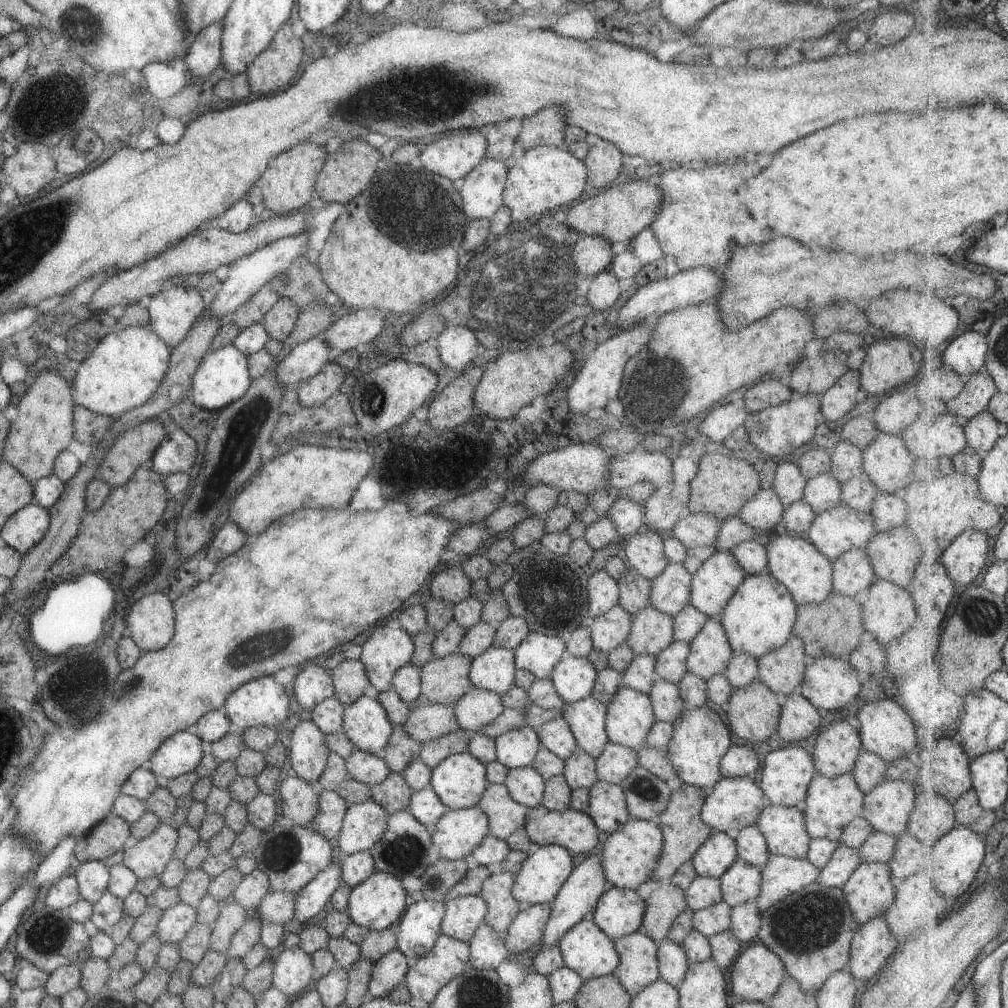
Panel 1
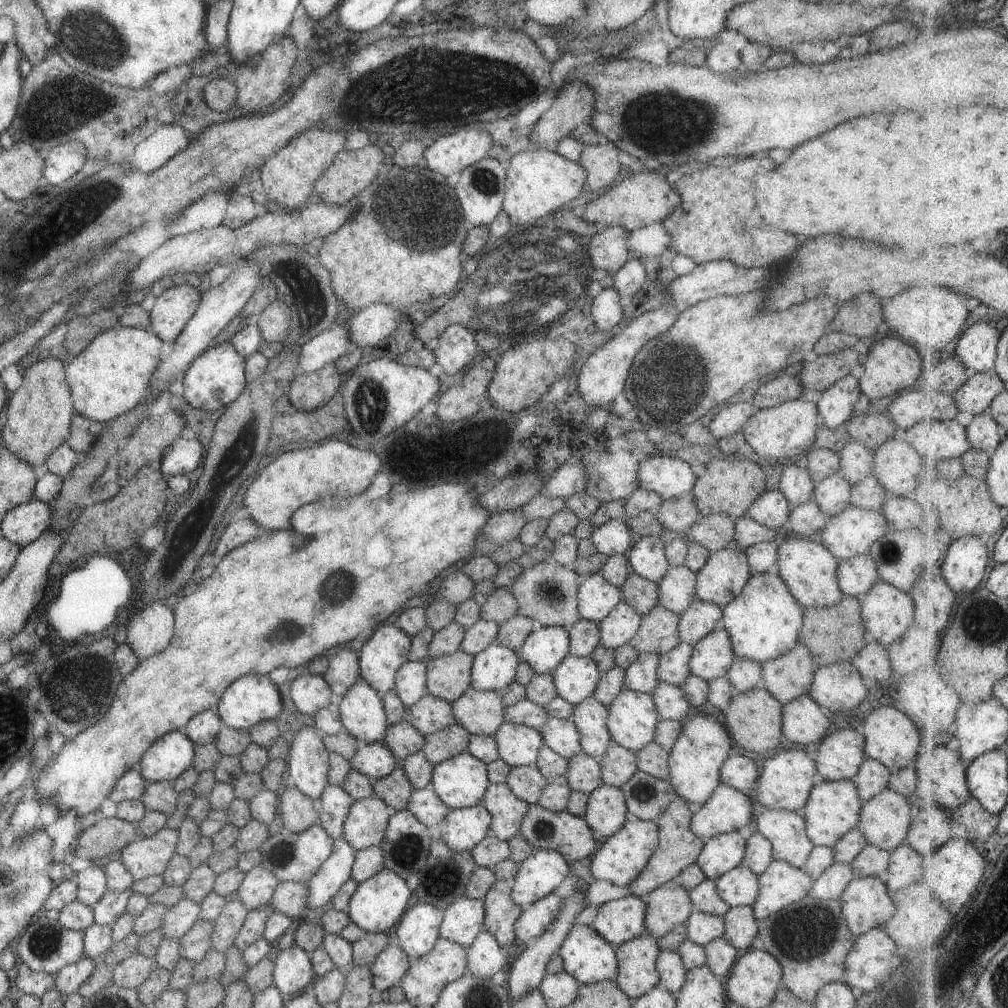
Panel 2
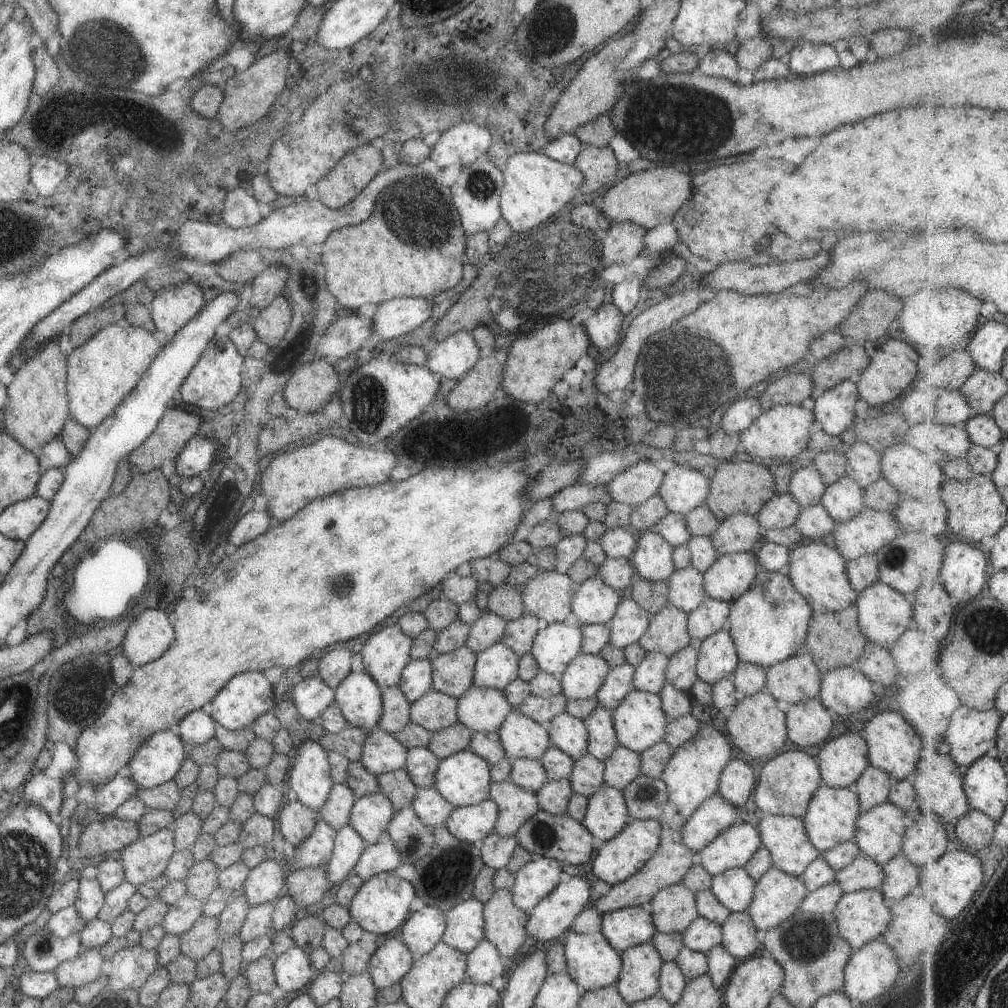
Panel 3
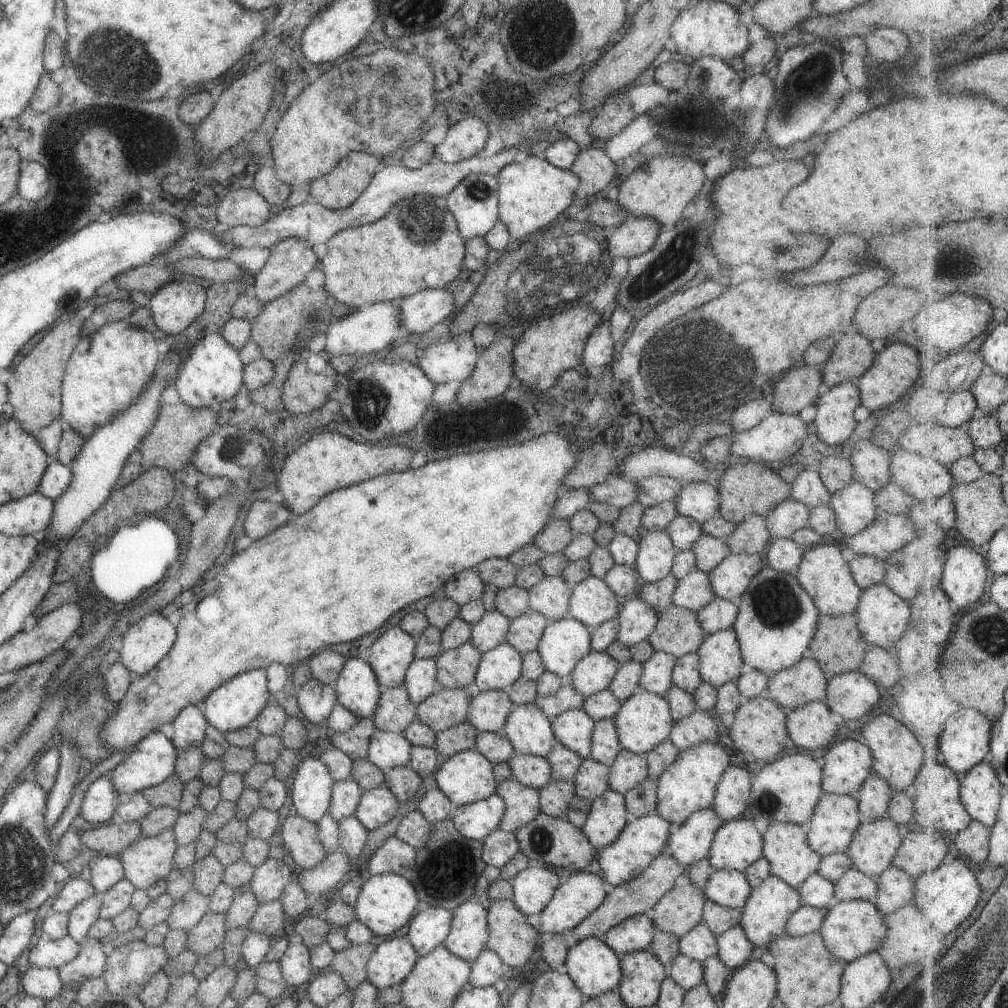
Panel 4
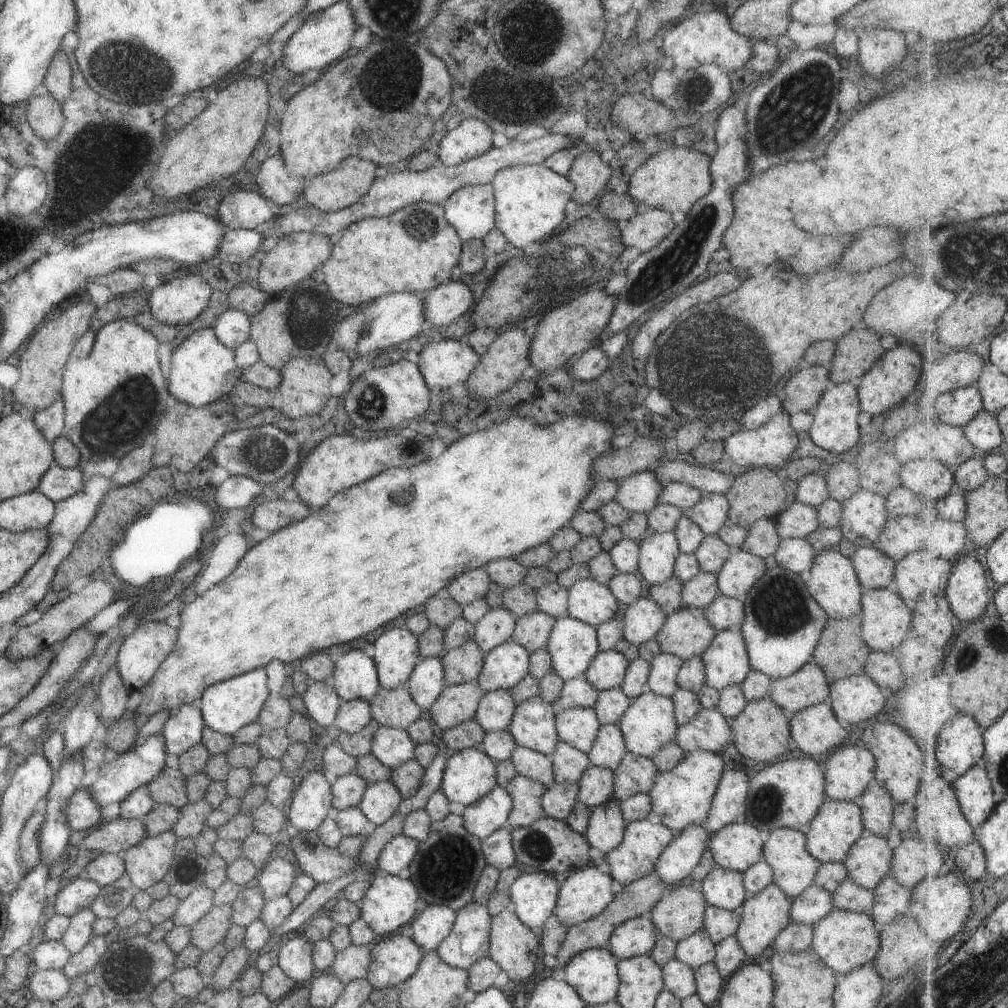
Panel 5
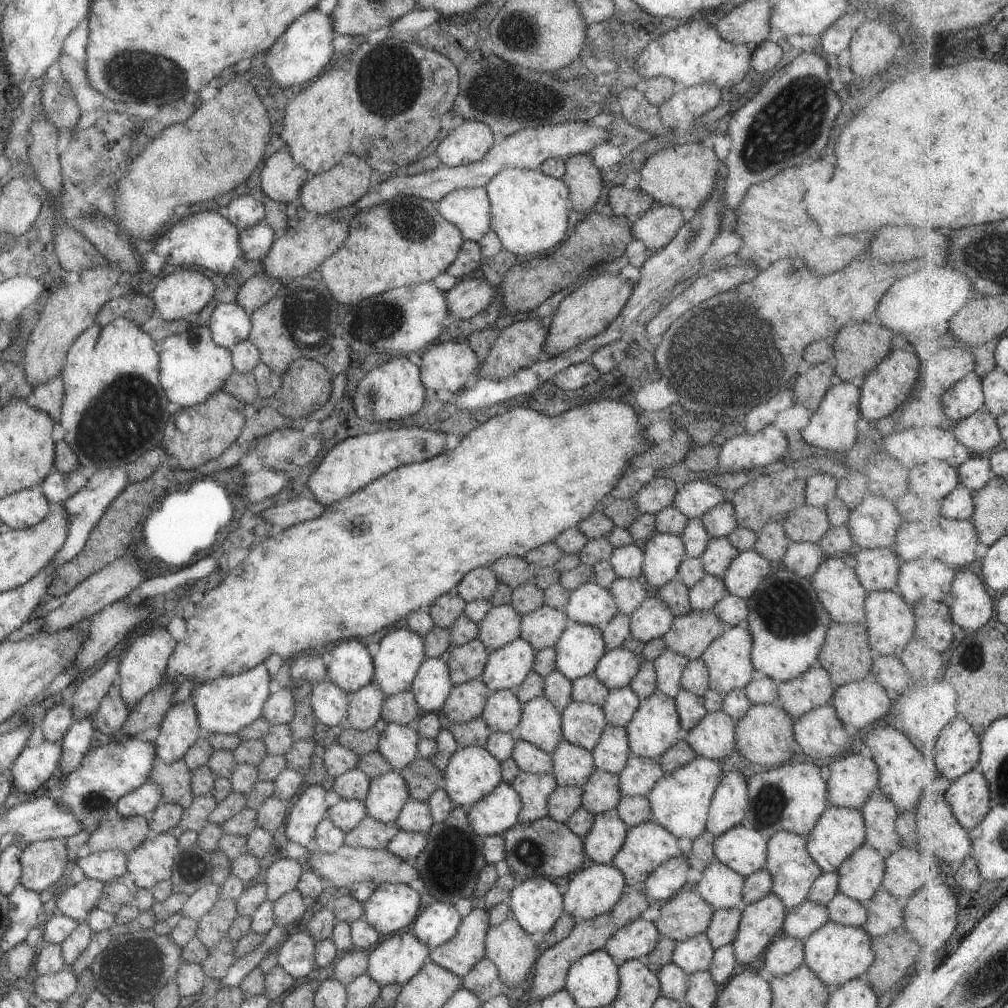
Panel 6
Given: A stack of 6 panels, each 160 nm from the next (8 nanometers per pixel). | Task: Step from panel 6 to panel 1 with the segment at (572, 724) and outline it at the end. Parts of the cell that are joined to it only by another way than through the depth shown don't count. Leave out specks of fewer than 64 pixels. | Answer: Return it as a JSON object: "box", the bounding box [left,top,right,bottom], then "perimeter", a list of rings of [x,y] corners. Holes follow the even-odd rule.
{"box":[535,716,577,761],"perimeter":[[[561,716],[544,722],[535,731],[540,746],[563,761],[577,750],[573,735]]]}

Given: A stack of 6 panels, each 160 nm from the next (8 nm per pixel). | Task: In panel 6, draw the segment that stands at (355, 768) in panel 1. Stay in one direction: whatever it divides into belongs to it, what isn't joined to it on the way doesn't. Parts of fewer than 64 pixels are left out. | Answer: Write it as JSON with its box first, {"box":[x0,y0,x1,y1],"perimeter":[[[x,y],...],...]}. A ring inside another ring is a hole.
{"box":[376,723,419,771],"perimeter":[[[387,723],[379,736],[376,750],[392,769],[401,771],[409,765],[409,762],[413,762],[418,757],[417,744],[419,740],[413,724]]]}

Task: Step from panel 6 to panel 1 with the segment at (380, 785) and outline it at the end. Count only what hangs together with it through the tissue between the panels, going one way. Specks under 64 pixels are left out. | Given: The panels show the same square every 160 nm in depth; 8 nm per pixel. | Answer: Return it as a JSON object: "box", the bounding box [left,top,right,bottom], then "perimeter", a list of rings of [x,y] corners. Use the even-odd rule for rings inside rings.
{"box":[333,800,386,856],"perimeter":[[[371,800],[348,805],[333,844],[344,856],[368,849],[381,838],[386,825],[385,811]]]}

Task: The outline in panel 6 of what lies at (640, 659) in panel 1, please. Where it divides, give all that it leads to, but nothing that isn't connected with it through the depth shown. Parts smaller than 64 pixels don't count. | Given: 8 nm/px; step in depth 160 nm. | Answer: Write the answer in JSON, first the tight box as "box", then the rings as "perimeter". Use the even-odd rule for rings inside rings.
{"box":[651,650,689,698],"perimeter":[[[665,650],[661,656],[651,662],[655,670],[655,691],[674,698],[679,692],[679,680],[683,668],[687,666],[689,660],[681,654]]]}

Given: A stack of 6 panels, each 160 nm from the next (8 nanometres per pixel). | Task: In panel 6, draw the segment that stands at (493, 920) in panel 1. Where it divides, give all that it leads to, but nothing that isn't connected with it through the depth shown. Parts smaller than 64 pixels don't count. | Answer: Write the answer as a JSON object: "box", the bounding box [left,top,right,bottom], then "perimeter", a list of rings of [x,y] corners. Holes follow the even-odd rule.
{"box":[484,918,537,988],"perimeter":[[[505,918],[497,926],[490,926],[484,939],[484,958],[489,960],[497,970],[498,979],[507,988],[522,988],[531,974],[537,958],[537,944],[511,918]]]}

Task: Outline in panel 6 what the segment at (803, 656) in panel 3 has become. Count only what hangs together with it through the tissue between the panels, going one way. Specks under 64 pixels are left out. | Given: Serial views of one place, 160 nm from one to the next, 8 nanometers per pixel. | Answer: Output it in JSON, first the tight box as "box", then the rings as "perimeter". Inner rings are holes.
{"box":[773,665,835,721],"perimeter":[[[812,665],[796,678],[779,683],[773,704],[796,721],[803,714],[828,705],[833,692],[835,690],[825,670]]]}

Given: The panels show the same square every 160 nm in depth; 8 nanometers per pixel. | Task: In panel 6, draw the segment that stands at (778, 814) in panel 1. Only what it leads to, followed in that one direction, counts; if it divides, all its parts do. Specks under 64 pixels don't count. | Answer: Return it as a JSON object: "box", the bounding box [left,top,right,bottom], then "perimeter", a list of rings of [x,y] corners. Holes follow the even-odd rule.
{"box":[763,831,821,911],"perimeter":[[[779,831],[773,834],[766,842],[766,858],[763,864],[769,876],[771,876],[770,893],[779,898],[786,911],[795,908],[799,902],[806,900],[809,888],[815,878],[821,876],[821,870],[811,861],[805,849],[805,838],[787,831]]]}

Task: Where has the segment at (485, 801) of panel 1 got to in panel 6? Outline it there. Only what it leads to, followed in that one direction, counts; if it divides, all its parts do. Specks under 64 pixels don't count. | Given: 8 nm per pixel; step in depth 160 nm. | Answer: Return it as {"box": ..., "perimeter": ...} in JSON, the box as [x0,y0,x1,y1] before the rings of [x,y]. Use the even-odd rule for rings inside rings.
{"box":[510,771,556,824],"perimeter":[[[520,771],[510,786],[517,792],[521,802],[517,823],[526,824],[547,817],[547,798],[556,788],[551,774]]]}

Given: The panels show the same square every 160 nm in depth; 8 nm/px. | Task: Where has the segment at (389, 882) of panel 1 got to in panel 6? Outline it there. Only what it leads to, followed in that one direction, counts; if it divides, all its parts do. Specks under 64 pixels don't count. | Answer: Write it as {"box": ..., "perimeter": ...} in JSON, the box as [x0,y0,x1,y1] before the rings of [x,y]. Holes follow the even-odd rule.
{"box":[361,883,419,934],"perimeter":[[[379,883],[363,904],[361,919],[379,934],[400,933],[410,927],[419,910],[419,894],[407,885]]]}

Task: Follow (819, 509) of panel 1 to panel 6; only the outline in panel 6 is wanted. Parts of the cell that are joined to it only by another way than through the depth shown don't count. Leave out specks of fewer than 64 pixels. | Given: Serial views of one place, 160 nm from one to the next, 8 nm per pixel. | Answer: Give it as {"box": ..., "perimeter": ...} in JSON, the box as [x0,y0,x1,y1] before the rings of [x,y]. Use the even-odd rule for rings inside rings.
{"box":[847,495,901,549],"perimeter":[[[867,495],[849,512],[847,527],[860,549],[891,547],[901,518],[892,502]]]}

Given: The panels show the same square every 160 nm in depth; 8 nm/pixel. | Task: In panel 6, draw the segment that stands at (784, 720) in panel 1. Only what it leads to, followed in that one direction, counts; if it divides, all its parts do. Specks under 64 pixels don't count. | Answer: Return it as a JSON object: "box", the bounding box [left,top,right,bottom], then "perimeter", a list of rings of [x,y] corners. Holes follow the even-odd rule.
{"box":[792,704,854,762],"perimeter":[[[829,704],[819,706],[819,708],[803,714],[799,719],[793,721],[792,728],[794,742],[799,745],[803,754],[809,756],[813,762],[817,758],[830,761],[840,757],[850,750],[853,743],[851,736],[853,736],[854,729],[841,723]]]}

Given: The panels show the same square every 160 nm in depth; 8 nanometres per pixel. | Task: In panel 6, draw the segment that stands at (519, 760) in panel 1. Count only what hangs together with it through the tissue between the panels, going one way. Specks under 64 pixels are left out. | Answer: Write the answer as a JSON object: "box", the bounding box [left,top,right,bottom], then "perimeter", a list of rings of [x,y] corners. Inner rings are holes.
{"box":[509,695,563,753],"perimeter":[[[539,695],[522,704],[519,722],[509,734],[515,741],[525,740],[539,750],[552,753],[563,740],[560,713],[545,696]]]}

